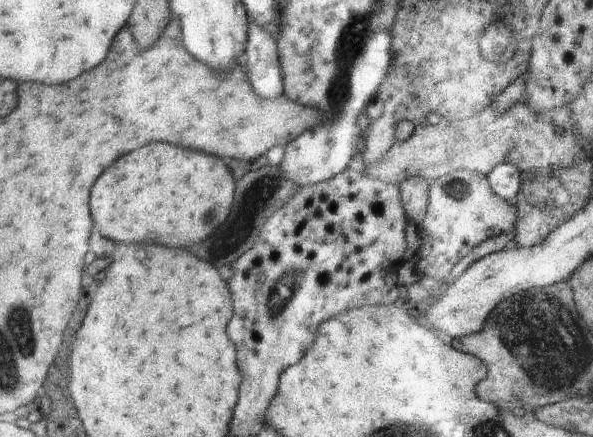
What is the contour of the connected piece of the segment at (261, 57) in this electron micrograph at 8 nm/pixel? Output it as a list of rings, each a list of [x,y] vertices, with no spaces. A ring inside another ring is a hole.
[[[248,17],[248,36],[240,55],[255,93],[264,98],[283,95],[283,78],[276,38]]]

